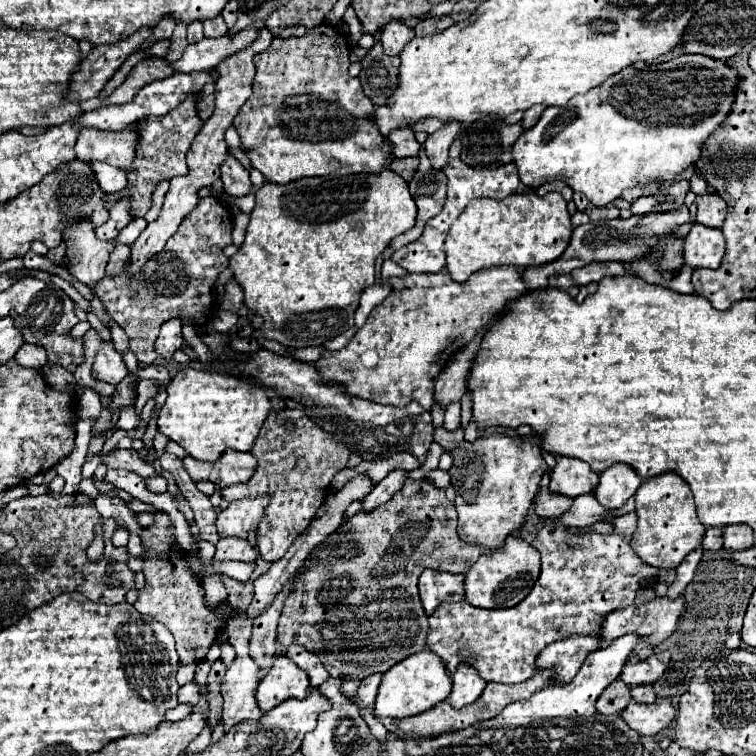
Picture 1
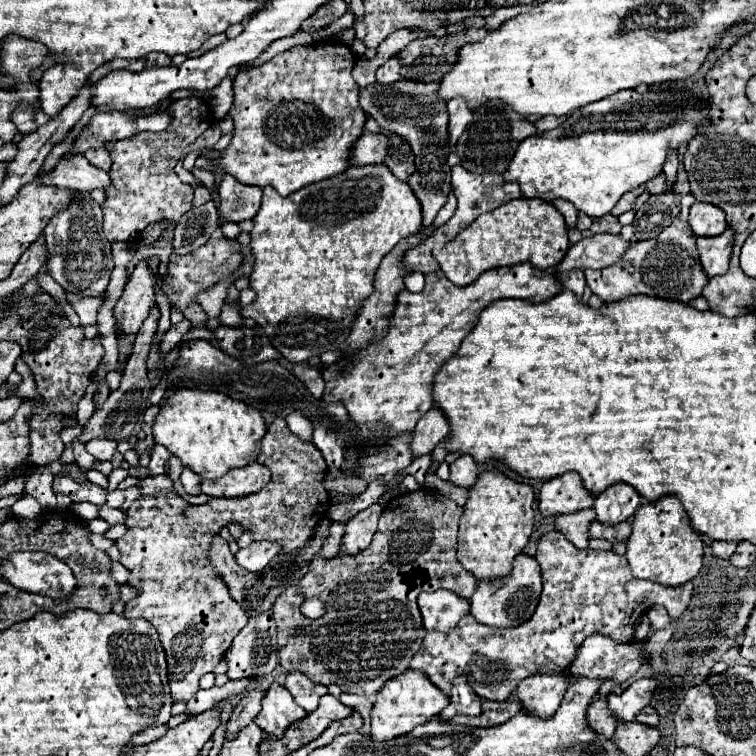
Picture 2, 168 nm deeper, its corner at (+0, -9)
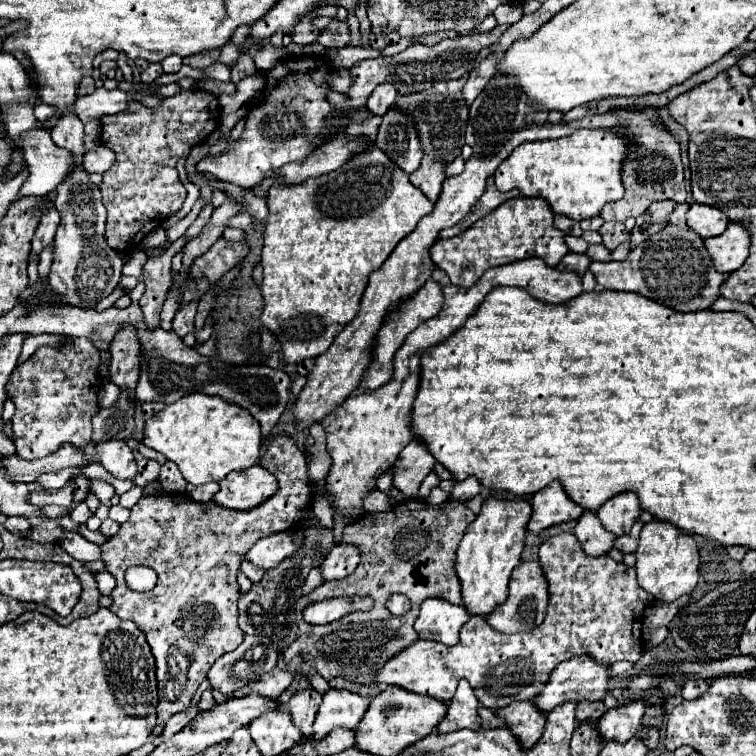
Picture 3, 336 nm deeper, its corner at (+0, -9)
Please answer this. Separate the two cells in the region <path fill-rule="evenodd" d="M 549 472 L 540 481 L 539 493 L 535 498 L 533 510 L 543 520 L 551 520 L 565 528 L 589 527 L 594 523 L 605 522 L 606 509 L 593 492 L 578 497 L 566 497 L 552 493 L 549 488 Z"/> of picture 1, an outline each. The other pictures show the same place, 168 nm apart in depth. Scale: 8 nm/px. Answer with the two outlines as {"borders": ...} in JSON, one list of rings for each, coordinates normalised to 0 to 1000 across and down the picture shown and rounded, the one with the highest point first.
{"borders":[[[[726,624],[720,626],[714,636],[713,652],[708,659],[705,675],[718,688],[729,688],[747,680],[754,672],[755,657],[739,652],[730,652],[726,646]]],[[[784,651],[755,659],[755,668],[751,676],[737,685],[729,687],[737,694],[745,694],[747,698],[755,697],[779,697],[786,692],[800,690],[802,673]]]]}

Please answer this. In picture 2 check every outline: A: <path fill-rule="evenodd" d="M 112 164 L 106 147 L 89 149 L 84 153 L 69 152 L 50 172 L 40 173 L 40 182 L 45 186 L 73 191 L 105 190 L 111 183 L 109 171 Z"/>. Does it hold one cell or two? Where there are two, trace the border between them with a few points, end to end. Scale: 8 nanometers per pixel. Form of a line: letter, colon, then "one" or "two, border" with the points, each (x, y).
A: two, border (83, 153), (94, 166), (108, 172)

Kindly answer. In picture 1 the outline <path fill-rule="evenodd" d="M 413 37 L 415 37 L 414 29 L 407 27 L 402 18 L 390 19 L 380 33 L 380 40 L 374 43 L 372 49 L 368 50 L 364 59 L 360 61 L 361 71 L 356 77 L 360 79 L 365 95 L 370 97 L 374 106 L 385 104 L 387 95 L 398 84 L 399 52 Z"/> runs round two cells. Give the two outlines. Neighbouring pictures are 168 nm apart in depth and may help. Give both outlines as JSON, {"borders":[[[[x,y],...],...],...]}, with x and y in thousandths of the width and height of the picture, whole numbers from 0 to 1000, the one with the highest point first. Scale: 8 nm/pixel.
{"borders":[[[[520,24],[508,33],[503,44],[503,57],[511,73],[528,74],[528,69],[549,49],[545,36],[538,36],[532,24]]],[[[497,54],[492,65],[487,66],[487,70],[481,73],[481,78],[476,81],[476,87],[478,94],[471,102],[476,104],[483,126],[489,128],[495,140],[509,138],[512,135],[512,126],[526,111],[528,74],[511,73],[505,63],[505,57]]]]}

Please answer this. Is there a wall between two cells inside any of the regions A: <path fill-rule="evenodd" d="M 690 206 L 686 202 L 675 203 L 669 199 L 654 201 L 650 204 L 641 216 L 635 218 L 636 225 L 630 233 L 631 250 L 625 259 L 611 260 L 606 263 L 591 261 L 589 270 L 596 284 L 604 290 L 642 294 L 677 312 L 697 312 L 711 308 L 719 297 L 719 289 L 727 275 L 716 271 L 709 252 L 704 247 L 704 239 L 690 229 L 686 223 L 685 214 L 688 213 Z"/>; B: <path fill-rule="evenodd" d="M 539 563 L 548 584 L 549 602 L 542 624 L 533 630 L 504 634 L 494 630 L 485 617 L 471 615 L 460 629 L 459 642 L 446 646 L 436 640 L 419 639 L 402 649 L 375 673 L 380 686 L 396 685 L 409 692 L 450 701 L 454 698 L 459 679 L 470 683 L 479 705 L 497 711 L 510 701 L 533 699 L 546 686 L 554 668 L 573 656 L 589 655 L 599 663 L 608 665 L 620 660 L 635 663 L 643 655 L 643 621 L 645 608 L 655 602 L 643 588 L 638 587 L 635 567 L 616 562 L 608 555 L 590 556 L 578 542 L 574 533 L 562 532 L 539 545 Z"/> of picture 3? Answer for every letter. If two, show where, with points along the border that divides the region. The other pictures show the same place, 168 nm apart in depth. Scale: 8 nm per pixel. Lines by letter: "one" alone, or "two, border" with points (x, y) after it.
A: two, border (677, 203), (669, 214), (665, 225), (659, 231), (636, 246), (631, 247)
B: one

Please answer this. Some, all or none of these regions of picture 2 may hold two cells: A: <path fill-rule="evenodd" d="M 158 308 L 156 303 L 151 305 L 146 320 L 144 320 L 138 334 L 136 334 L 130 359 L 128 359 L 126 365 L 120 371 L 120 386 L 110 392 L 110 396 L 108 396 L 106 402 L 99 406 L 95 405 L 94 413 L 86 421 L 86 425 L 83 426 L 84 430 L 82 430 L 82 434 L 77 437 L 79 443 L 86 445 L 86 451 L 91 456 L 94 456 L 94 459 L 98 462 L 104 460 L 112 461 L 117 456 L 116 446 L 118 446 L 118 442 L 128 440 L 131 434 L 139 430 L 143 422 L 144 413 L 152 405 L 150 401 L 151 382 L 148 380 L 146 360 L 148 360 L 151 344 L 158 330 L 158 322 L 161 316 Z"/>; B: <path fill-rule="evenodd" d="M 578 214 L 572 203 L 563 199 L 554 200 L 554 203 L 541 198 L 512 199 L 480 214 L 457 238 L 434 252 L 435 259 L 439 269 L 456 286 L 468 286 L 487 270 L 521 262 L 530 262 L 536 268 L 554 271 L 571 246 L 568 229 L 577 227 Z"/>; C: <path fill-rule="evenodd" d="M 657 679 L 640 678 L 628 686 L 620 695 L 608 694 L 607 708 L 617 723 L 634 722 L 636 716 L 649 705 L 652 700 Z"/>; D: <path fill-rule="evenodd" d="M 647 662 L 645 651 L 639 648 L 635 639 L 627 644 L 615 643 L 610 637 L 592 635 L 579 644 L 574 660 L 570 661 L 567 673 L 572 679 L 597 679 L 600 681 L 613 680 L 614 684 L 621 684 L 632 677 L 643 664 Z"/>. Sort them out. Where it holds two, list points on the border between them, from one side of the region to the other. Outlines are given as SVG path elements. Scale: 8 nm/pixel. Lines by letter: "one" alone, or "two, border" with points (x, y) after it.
A: two, border (117, 443), (111, 439), (94, 438), (84, 444)
B: two, border (553, 203), (561, 216), (568, 228)
C: one
D: one

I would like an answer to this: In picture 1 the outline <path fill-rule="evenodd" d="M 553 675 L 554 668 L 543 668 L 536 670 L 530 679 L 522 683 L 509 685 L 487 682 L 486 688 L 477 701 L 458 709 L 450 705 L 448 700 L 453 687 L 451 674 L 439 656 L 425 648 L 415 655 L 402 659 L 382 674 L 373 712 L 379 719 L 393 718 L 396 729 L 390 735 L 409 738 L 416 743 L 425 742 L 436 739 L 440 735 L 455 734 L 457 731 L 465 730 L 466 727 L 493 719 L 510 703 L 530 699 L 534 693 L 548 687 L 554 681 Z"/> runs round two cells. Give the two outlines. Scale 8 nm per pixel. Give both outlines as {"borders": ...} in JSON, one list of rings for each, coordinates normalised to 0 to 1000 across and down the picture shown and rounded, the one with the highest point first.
{"borders":[[[[562,857],[549,866],[532,872],[505,892],[500,918],[493,934],[497,950],[534,951],[567,940],[578,930],[589,927],[598,915],[597,892],[585,872]]],[[[718,884],[717,886],[709,886],[709,890],[696,898],[690,903],[681,903],[679,906],[664,905],[657,902],[644,902],[643,910],[638,914],[638,919],[627,930],[620,930],[608,938],[595,933],[594,926],[583,927],[574,935],[570,935],[567,940],[554,943],[546,948],[537,948],[534,951],[520,951],[524,964],[519,967],[516,972],[525,976],[541,976],[550,983],[562,981],[565,979],[577,978],[582,972],[602,971],[604,967],[615,966],[616,962],[631,959],[631,956],[642,955],[646,951],[659,947],[661,942],[680,930],[680,927],[697,926],[717,913],[720,909],[725,909],[730,903],[733,893],[733,884]]]]}

